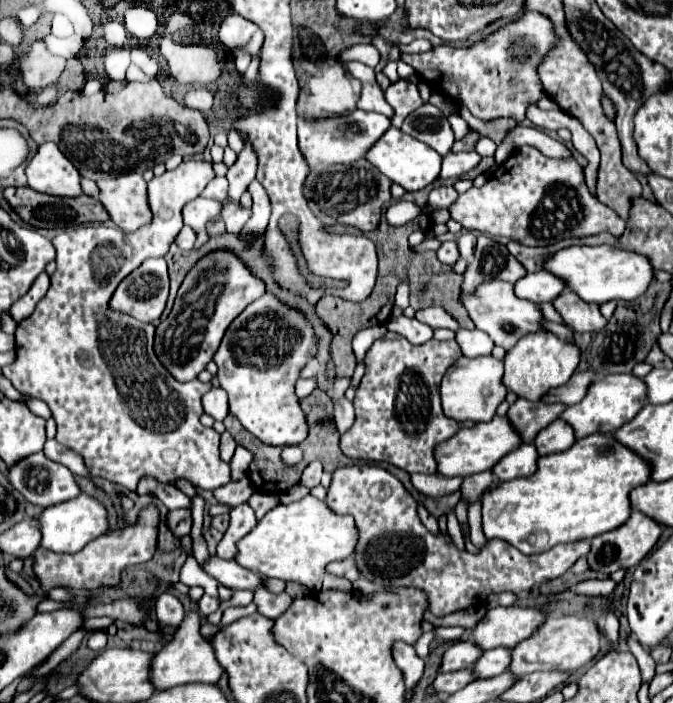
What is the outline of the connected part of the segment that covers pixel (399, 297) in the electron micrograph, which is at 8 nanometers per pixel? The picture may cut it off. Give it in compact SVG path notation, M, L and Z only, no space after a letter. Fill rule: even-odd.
M403 281L403 285L399 285L397 295L395 295L395 307L405 309L407 305L409 305L409 285L407 285L407 281Z

